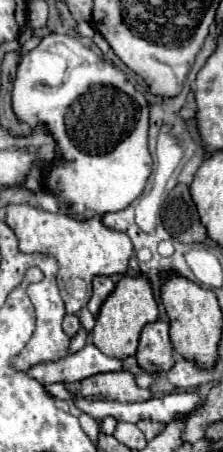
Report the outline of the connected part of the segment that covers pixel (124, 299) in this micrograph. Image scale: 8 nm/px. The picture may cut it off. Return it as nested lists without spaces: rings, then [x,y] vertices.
[[[144,275],[122,277],[116,283],[114,291],[108,295],[108,299],[102,303],[90,337],[92,337],[92,343],[108,357],[120,357],[120,359],[134,357],[142,327],[156,319],[158,319],[158,305],[154,301],[148,279]]]

